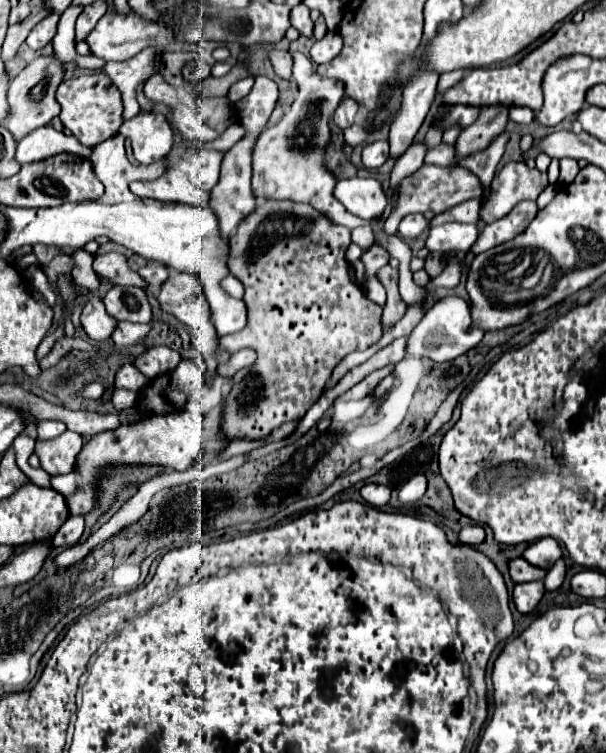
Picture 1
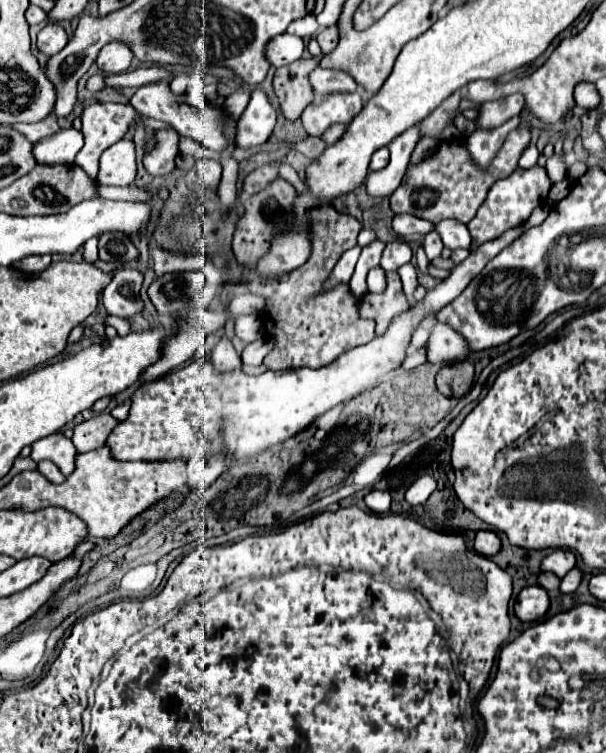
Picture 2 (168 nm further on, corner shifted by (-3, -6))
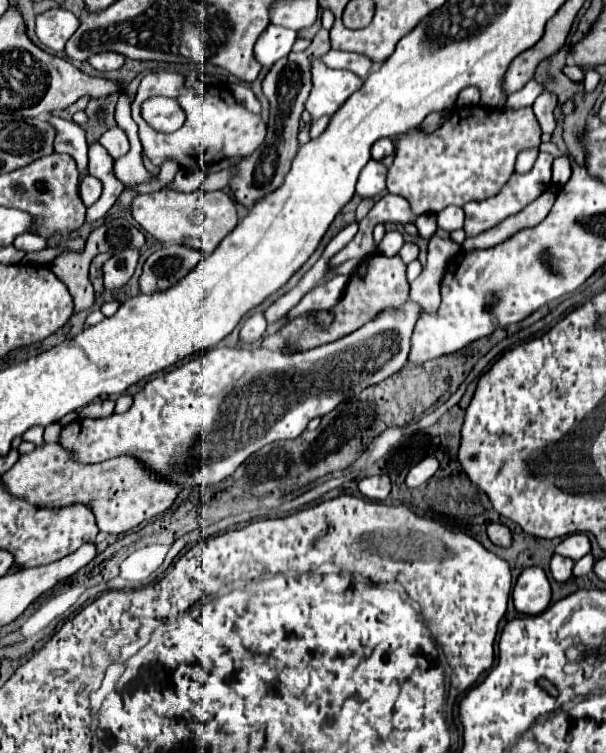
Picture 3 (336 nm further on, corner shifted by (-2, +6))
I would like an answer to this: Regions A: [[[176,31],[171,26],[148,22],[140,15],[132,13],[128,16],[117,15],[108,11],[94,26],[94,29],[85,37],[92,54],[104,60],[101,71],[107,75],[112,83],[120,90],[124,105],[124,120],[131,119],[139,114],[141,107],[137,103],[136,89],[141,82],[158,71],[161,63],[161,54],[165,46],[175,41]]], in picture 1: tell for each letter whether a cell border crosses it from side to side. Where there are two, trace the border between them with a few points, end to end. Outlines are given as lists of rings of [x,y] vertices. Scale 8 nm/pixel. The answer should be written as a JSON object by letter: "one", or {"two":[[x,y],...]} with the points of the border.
{"A":{"two":[[161,48],[150,45],[142,48],[125,60],[105,62]]}}

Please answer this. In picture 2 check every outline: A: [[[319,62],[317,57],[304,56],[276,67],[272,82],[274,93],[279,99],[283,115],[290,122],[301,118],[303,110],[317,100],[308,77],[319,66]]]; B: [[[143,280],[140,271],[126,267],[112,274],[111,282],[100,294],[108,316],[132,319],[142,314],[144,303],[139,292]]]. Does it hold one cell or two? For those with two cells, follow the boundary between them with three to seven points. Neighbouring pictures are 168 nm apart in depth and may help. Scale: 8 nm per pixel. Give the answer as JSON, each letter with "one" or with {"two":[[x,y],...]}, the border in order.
{"A":"one","B":"one"}

